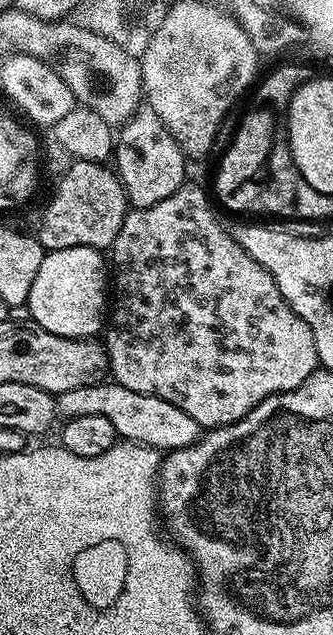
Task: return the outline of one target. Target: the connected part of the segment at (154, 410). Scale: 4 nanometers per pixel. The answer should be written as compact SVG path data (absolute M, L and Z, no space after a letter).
M104 381L100 385L88 385L56 396L58 414L65 419L78 418L80 415L102 415L113 422L122 440L151 446L162 452L173 452L191 446L202 435L202 427L185 411L159 399L158 396L143 395L142 392L128 390L114 381Z

